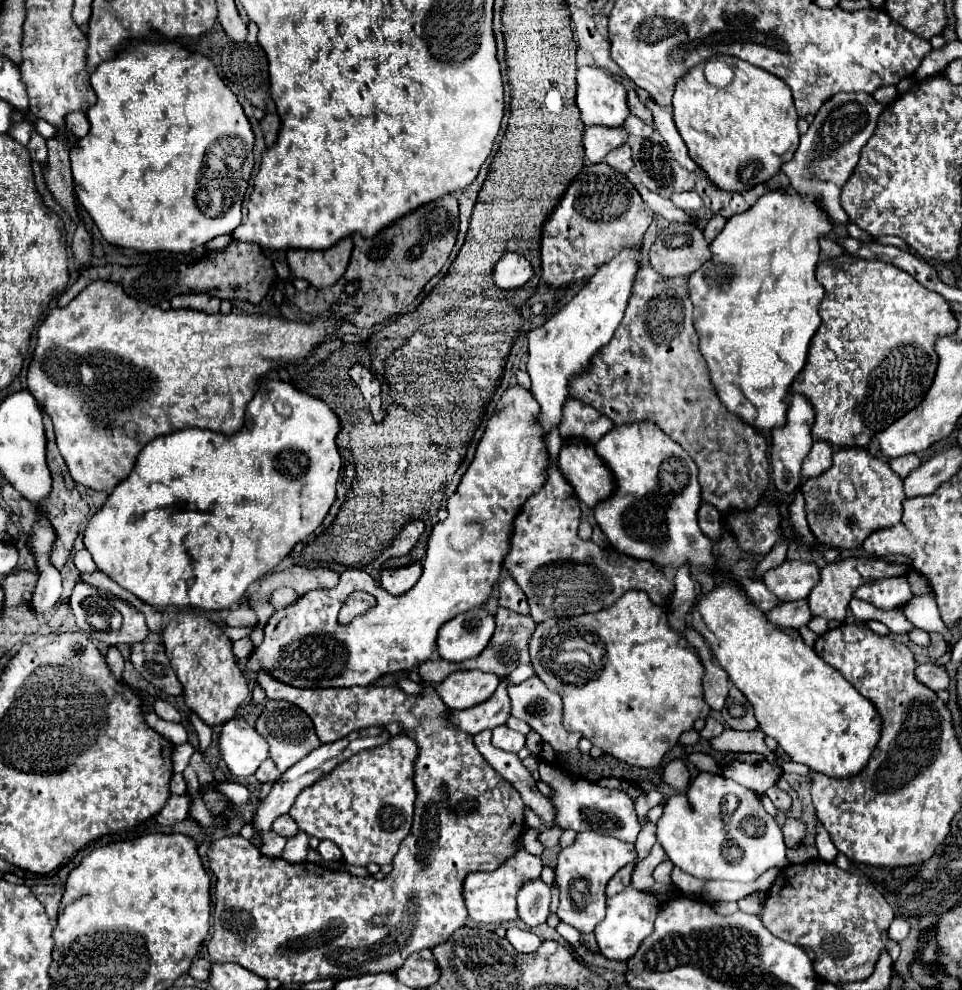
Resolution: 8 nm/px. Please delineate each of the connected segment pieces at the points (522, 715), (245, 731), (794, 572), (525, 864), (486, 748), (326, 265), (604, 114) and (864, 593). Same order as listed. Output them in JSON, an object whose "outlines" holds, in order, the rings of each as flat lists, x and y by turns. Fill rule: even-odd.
{"outlines":[[[534,676,518,686,510,686,508,694,512,700,512,716,528,722,542,736,542,740,548,742,556,752,568,752,568,750,574,750,578,746,578,740,582,736,568,732,562,726,562,702,560,702,562,698,558,698,558,694,548,690,546,684,538,676]],[[244,718,222,726,220,754,234,776,250,776,268,758,268,742]],[[786,560,778,568,772,568,762,576,766,588,780,602,806,598,814,584,818,584,818,580,820,580,818,566,800,560]],[[518,850,518,854,514,854,514,858,508,858,506,864,498,866,498,870,468,874,464,882,464,898,470,920,484,924,500,924,500,922,516,920,518,918,516,894,526,882,540,878,540,872,542,872,542,860,526,850]],[[482,730,480,734,474,734,474,744,482,752,482,756,492,764,492,768,500,772,508,782,512,782,512,786,520,792,524,804,540,816,544,826,554,828,554,806,550,806,550,798,544,798,540,794,534,778,522,766,520,758,516,754,496,750,490,744,490,730]],[[344,238,328,250,288,250,286,262,294,278,302,278,314,288,328,288,344,274,350,254,352,240]],[[586,66,578,68,576,76,576,106,580,108,580,118,584,126,606,126,606,128,620,128,626,120,628,104,626,104,626,90,622,84,612,80,608,74,604,74,602,68]],[[882,578,882,582,866,582,854,592,856,598,870,602,880,610,896,610,902,608,914,596,908,584,908,578]]]}

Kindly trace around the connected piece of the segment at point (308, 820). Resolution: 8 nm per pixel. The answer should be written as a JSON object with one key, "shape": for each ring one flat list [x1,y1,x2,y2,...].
{"shape":[[398,734,374,750,364,750,342,762,328,776,304,788,288,814,308,836,336,842,348,864,390,864,412,826,416,754,418,744,412,738]]}

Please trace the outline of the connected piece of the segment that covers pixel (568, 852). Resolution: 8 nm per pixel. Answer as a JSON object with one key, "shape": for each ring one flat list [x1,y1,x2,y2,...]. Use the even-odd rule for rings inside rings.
{"shape":[[594,830,578,832,572,846,562,848,556,864,556,882,560,884,558,918,572,924,582,934,590,934,606,914,606,884,626,864,636,862,634,844,612,836,602,836]]}

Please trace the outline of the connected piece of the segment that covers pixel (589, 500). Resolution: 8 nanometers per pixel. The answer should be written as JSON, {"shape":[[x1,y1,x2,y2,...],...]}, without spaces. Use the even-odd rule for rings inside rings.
{"shape":[[564,442,560,456,560,472,576,490,576,496,586,504,594,506,614,492,610,470,600,462,594,448,582,442]]}

